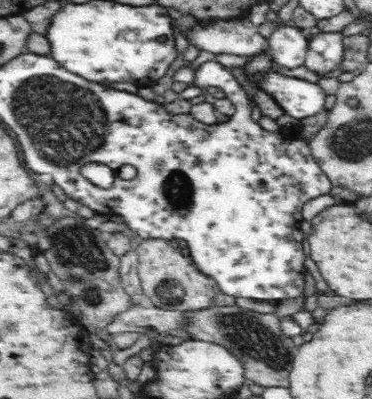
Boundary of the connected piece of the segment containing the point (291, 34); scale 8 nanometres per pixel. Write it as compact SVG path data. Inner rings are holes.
M279 26L268 37L270 59L285 69L295 69L304 65L308 54L309 39L301 28Z

